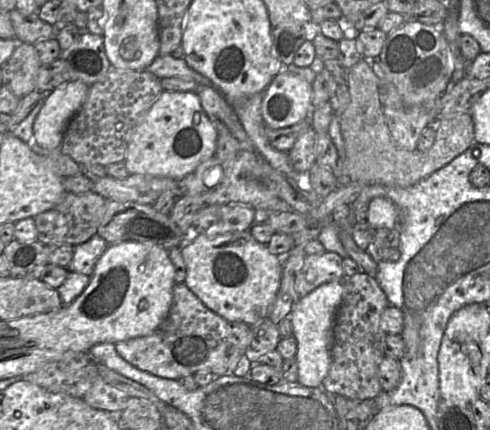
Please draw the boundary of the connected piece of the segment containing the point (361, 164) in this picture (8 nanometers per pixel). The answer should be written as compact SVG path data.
M361 59L349 68L348 86L350 102L340 114L345 142L344 159L338 159L335 176L347 175L352 181L406 188L428 177L466 151L474 141L474 121L469 112L441 120L436 139L427 151L405 150L394 141L387 125L379 97L379 78L372 66Z

